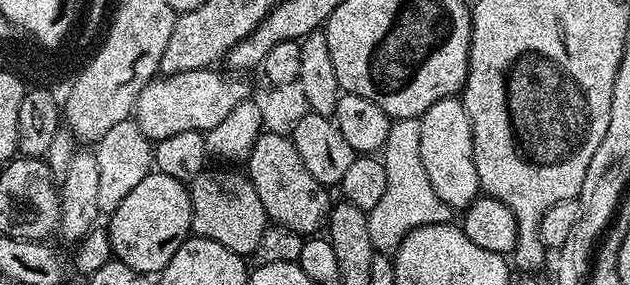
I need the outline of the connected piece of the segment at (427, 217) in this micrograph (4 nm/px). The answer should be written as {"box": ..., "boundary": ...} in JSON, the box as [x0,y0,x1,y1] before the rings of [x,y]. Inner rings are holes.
{"box":[367,118,451,251],"boundary":[[[420,118],[390,121],[387,140],[380,155],[381,162],[387,168],[387,188],[383,188],[379,204],[367,212],[367,232],[371,232],[374,251],[396,251],[398,244],[415,228],[450,221],[451,207],[439,200],[435,188],[431,188],[427,168],[423,168],[423,156],[419,152],[419,139],[422,136]]]}

